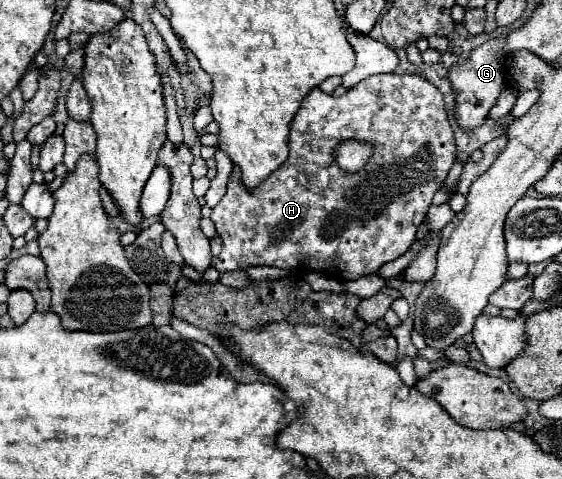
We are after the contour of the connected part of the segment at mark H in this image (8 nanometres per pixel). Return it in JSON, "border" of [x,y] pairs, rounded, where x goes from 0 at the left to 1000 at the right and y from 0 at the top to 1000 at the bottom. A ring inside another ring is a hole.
{"border":[[[660,157],[607,203],[557,186],[539,207],[518,257],[514,332],[504,349],[482,361],[454,399],[432,390],[425,357],[415,349],[404,403],[375,445],[386,491],[397,499],[397,520],[379,557],[390,570],[407,570],[464,553],[528,562],[536,549],[550,566],[603,566],[603,582],[610,587],[664,574],[678,553],[714,537],[731,516],[742,470],[749,470],[774,399],[792,378],[810,324],[813,311],[788,223],[788,198],[749,157]],[[617,290],[664,303],[660,332],[646,357],[628,365],[607,357],[596,340],[596,311]]]}

